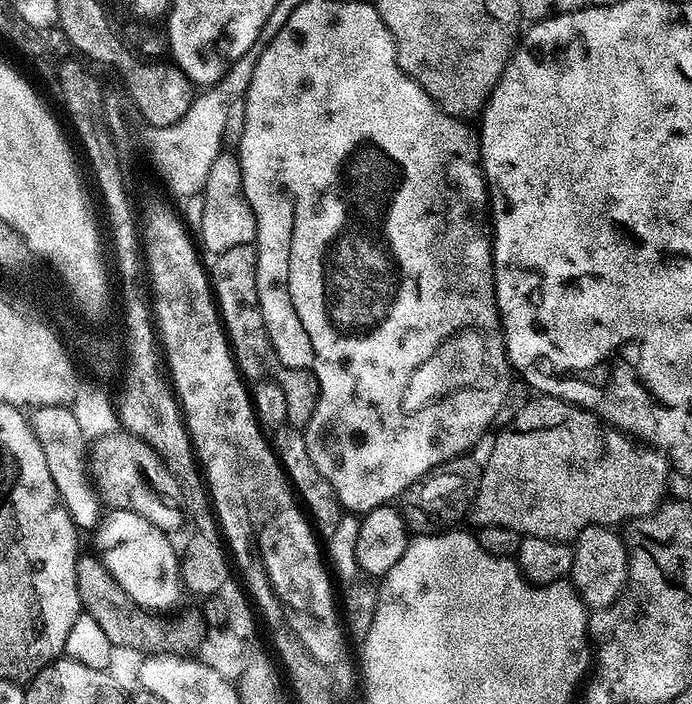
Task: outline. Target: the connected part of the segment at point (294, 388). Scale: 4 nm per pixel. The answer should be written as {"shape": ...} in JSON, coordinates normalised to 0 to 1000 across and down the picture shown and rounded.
{"shape":[[[368,345],[338,349],[334,355],[314,358],[308,369],[312,371],[306,378],[303,375],[306,418],[311,422],[312,436],[316,438],[324,472],[329,477],[335,510],[360,541],[390,537],[392,544],[402,547],[408,560],[413,560],[416,602],[423,608],[438,609],[448,599],[457,581],[457,572],[462,564],[462,541],[444,523],[418,520],[412,516],[390,486],[373,429]]]}

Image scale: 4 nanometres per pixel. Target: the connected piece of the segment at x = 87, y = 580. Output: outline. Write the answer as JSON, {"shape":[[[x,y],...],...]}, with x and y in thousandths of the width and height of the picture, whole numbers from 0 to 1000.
{"shape":[[[117,788],[111,794],[110,831],[118,868],[142,882],[142,891],[150,896],[153,906],[159,906],[163,922],[186,920],[191,926],[208,926],[202,929],[231,929],[238,925],[237,913],[249,919],[244,922],[263,923],[257,920],[282,922],[293,911],[298,886],[288,868],[266,869],[256,881],[236,881],[231,876],[236,874],[202,864],[179,842],[176,832],[165,827],[137,788]]]}

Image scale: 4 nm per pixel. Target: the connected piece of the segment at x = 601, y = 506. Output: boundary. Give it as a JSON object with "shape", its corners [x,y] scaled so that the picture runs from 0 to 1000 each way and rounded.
{"shape":[[[775,560],[770,564],[770,568],[763,568],[759,574],[757,571],[753,572],[743,591],[743,597],[730,605],[730,608],[721,609],[715,615],[718,618],[717,626],[711,631],[711,643],[707,645],[705,655],[698,655],[694,672],[694,689],[688,693],[688,706],[684,707],[679,723],[679,739],[684,739],[688,747],[694,750],[725,747],[731,753],[743,753],[753,764],[770,761],[772,764],[827,770],[831,768],[835,759],[841,759],[841,753],[847,753],[847,747],[853,747],[854,744],[896,747],[909,739],[921,739],[929,733],[936,733],[945,723],[954,720],[957,712],[961,709],[960,686],[965,682],[965,670],[968,672],[967,655],[955,643],[915,628],[895,608],[886,608],[884,604],[874,602],[866,591],[858,589],[857,585],[850,585],[844,580],[837,580],[834,574],[809,568],[803,563]]]}

